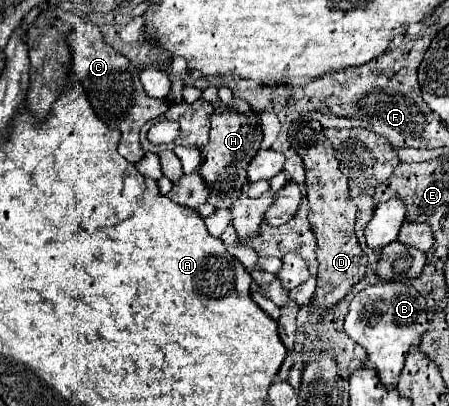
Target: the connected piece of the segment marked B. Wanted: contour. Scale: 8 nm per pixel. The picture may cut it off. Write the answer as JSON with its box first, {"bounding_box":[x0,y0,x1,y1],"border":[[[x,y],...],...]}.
{"bounding_box":[345,282,427,386],"border":[[[379,282],[375,286],[367,286],[351,300],[349,314],[345,316],[345,332],[351,340],[365,348],[369,366],[377,370],[381,384],[393,386],[401,374],[401,370],[395,370],[395,366],[403,366],[405,354],[419,346],[427,332],[425,298],[405,282]]]}

